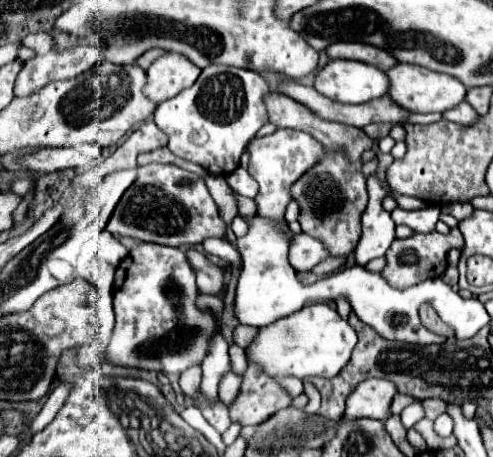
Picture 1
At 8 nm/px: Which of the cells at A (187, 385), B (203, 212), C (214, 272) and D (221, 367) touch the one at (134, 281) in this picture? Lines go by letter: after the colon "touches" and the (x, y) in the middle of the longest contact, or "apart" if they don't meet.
A: touches (188, 368)
B: touches (159, 243)
C: touches (192, 269)
D: touches (208, 347)

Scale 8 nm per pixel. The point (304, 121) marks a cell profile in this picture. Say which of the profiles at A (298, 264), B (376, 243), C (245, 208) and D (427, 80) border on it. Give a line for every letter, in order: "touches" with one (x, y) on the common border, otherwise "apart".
A: touches (318, 240)
B: touches (361, 214)
C: apart
D: apart

